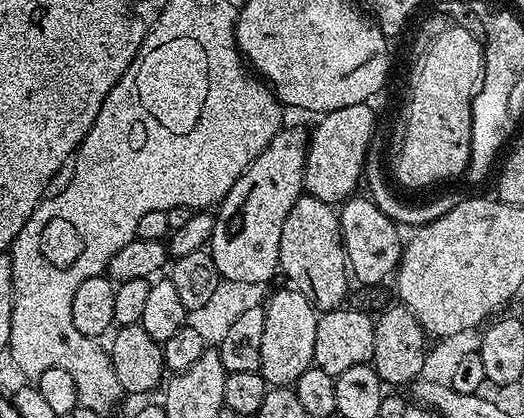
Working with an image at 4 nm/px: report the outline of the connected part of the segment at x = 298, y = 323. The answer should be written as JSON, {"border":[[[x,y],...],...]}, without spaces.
{"border":[[[295,287],[280,289],[263,306],[266,327],[262,331],[262,363],[259,373],[272,387],[292,387],[314,365],[314,331],[318,310]]]}

